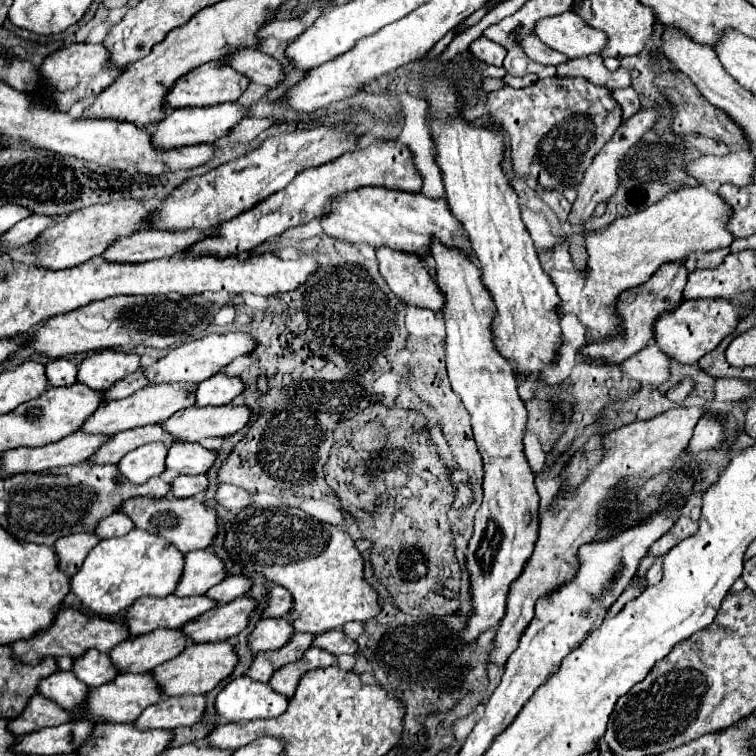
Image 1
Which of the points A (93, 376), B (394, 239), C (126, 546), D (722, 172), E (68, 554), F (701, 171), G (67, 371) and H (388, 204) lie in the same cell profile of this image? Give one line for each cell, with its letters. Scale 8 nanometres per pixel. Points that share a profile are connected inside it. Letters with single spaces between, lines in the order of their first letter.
A
B H
C
D F
E
G

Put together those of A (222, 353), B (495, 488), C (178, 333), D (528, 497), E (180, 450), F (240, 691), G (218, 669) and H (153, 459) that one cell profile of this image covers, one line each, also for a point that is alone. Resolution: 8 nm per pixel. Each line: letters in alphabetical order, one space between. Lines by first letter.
A
B D
C
E
F
G
H

